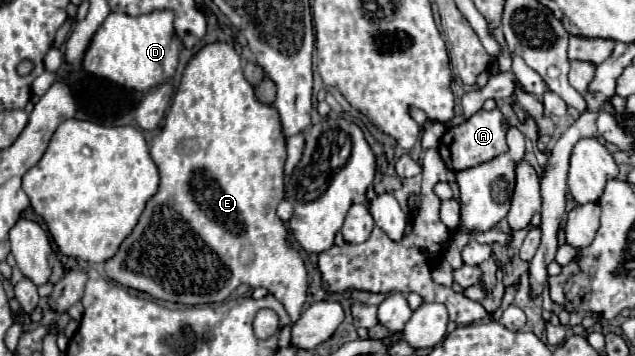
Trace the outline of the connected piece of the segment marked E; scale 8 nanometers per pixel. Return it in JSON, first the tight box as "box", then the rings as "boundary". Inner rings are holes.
{"box":[105,43,307,325],"boundary":[[[211,43],[205,45],[205,50],[209,53],[209,58],[213,61],[215,73],[193,80],[191,82],[179,85],[175,99],[169,107],[169,113],[165,117],[165,123],[159,131],[159,135],[155,135],[155,139],[151,141],[151,157],[159,169],[161,175],[161,185],[159,191],[149,199],[135,231],[121,243],[119,251],[115,257],[111,257],[105,263],[105,273],[109,279],[121,283],[123,287],[135,289],[135,291],[143,291],[147,295],[151,295],[153,299],[163,299],[163,301],[173,301],[173,303],[183,303],[183,305],[201,305],[201,303],[221,303],[225,301],[241,283],[249,285],[251,289],[255,287],[265,287],[269,293],[273,293],[285,307],[285,311],[291,317],[291,325],[299,319],[303,303],[305,303],[305,295],[307,295],[307,269],[305,263],[299,255],[299,251],[291,249],[287,245],[287,227],[285,223],[277,217],[275,209],[281,203],[285,189],[283,189],[283,165],[285,165],[285,135],[281,131],[281,121],[277,115],[277,109],[273,105],[265,105],[261,101],[257,101],[255,91],[251,87],[251,83],[243,77],[243,69],[241,69],[241,59],[235,51],[233,45],[229,43]]]}

